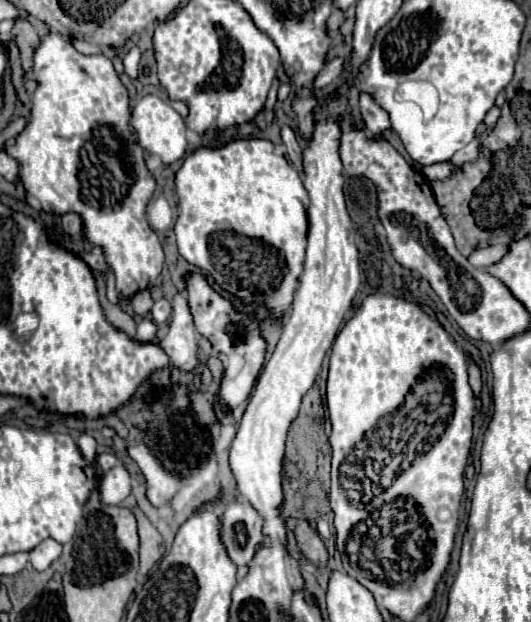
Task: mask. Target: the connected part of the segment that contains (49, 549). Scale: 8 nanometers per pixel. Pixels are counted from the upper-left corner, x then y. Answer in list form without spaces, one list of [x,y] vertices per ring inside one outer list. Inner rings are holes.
[[[48,538],[30,550],[30,564],[36,570],[46,570],[62,554],[62,544]]]

